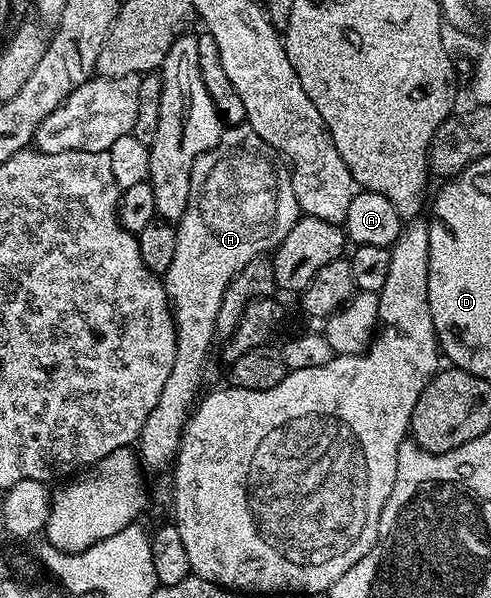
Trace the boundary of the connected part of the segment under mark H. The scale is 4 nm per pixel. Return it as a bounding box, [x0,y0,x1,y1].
[136,123,300,470]

